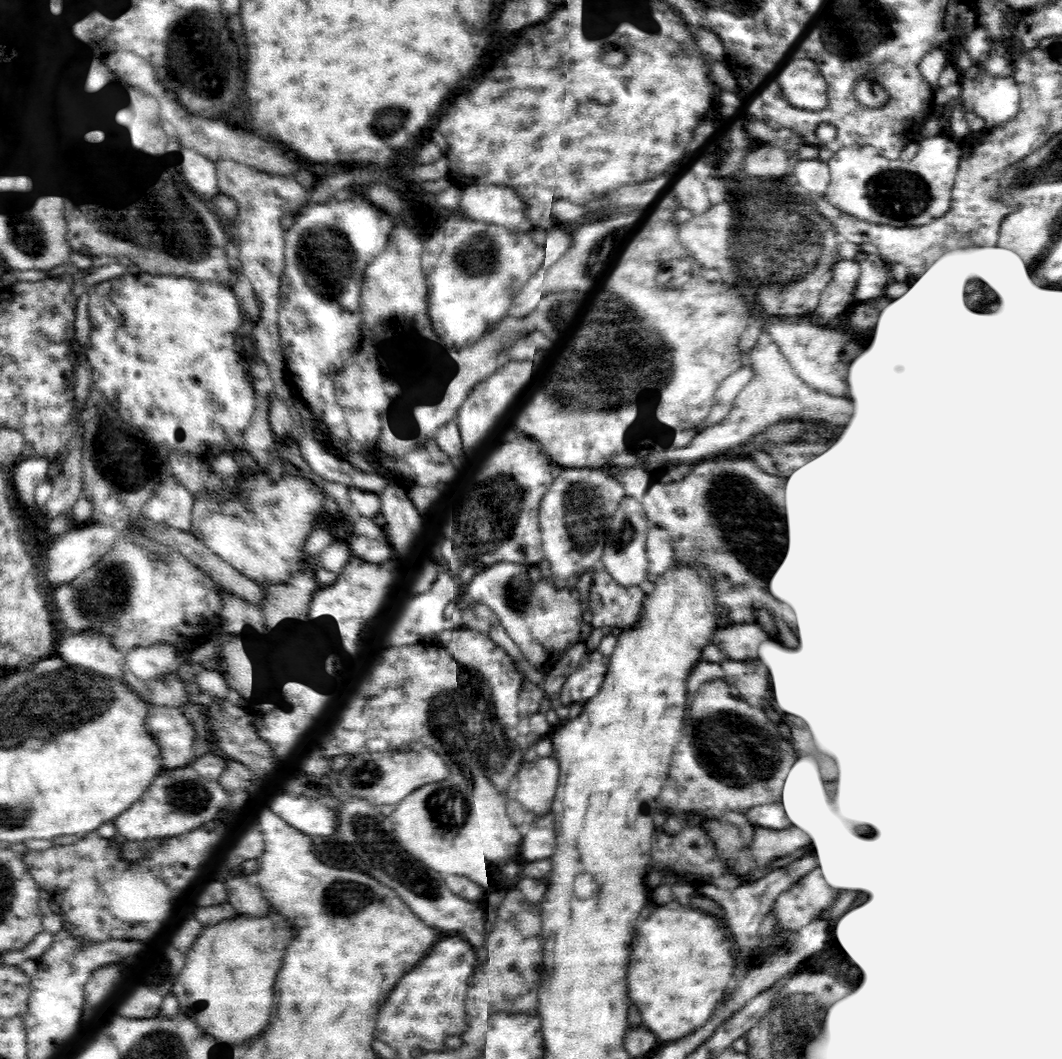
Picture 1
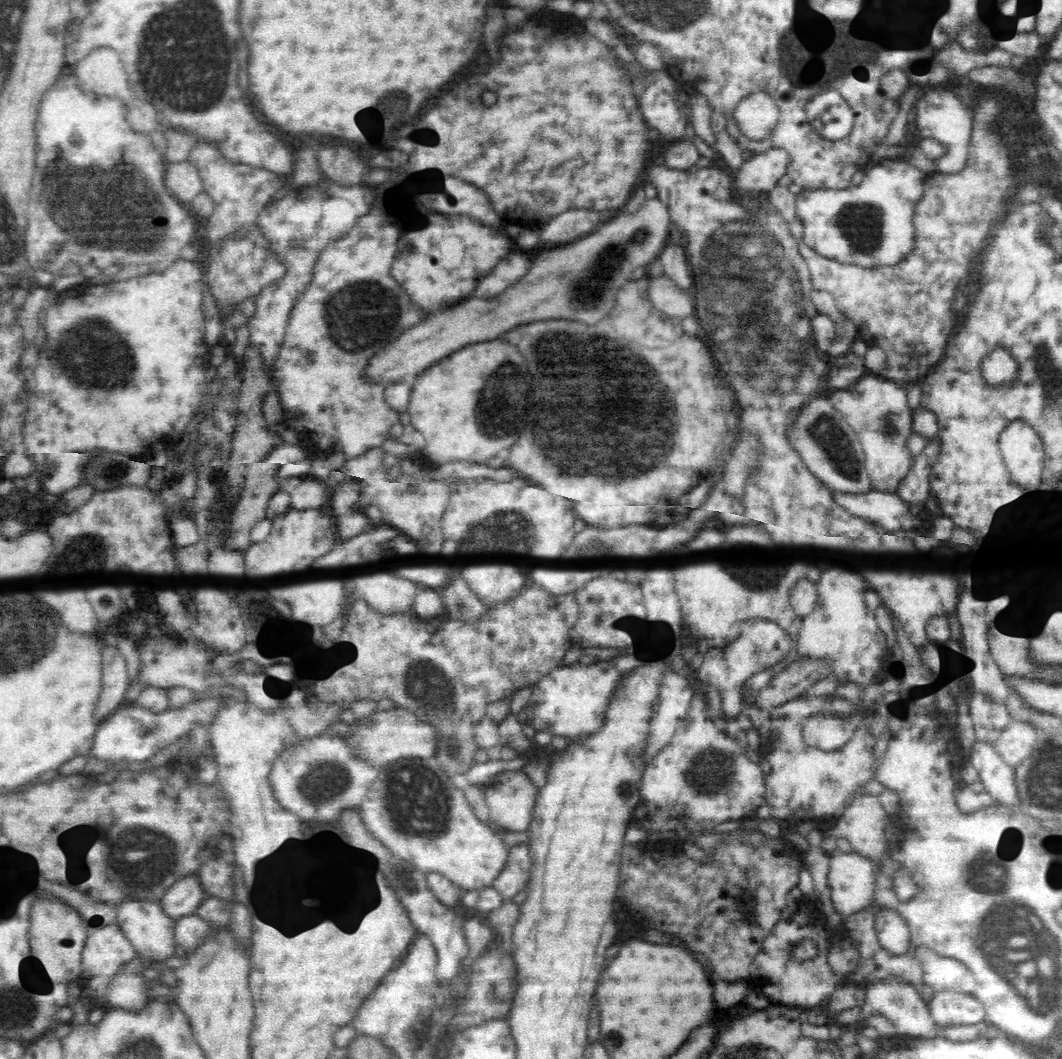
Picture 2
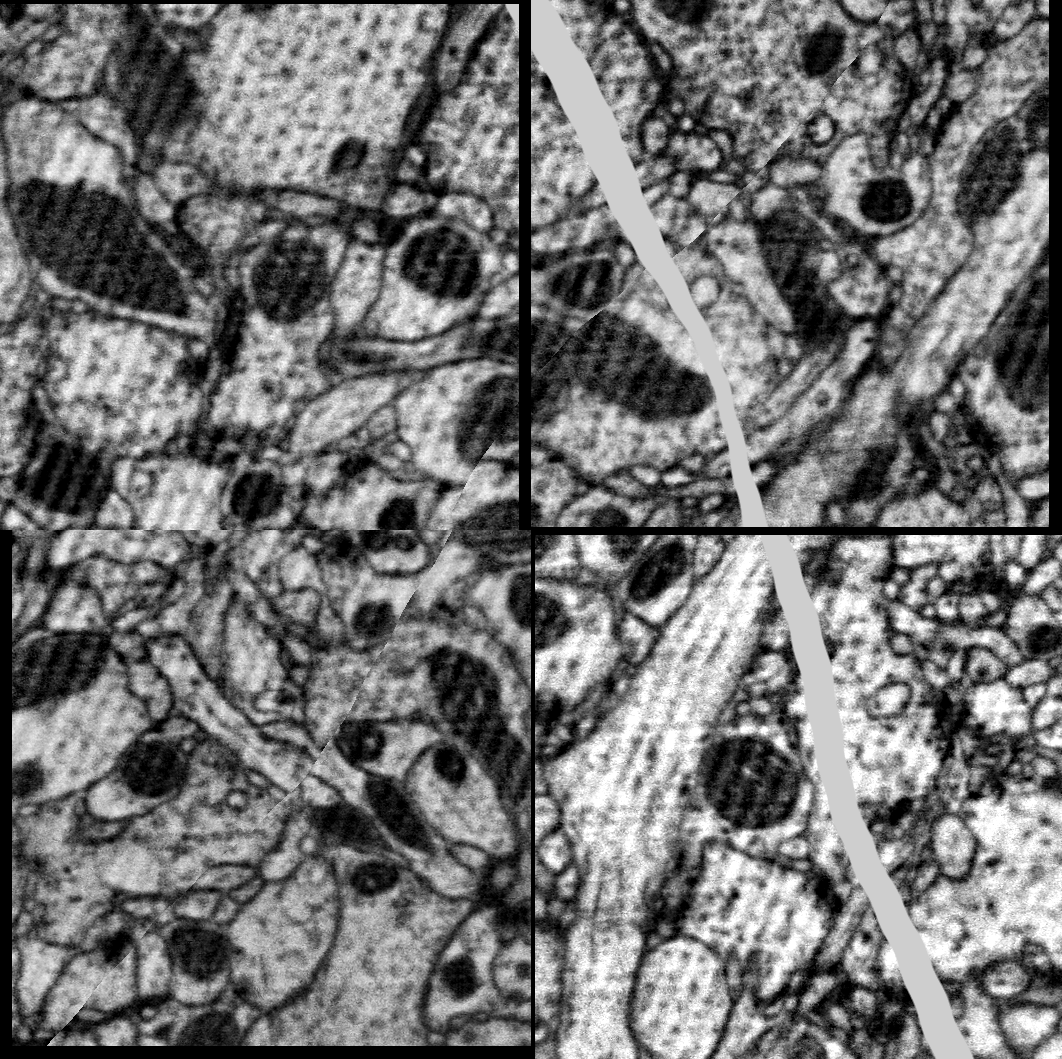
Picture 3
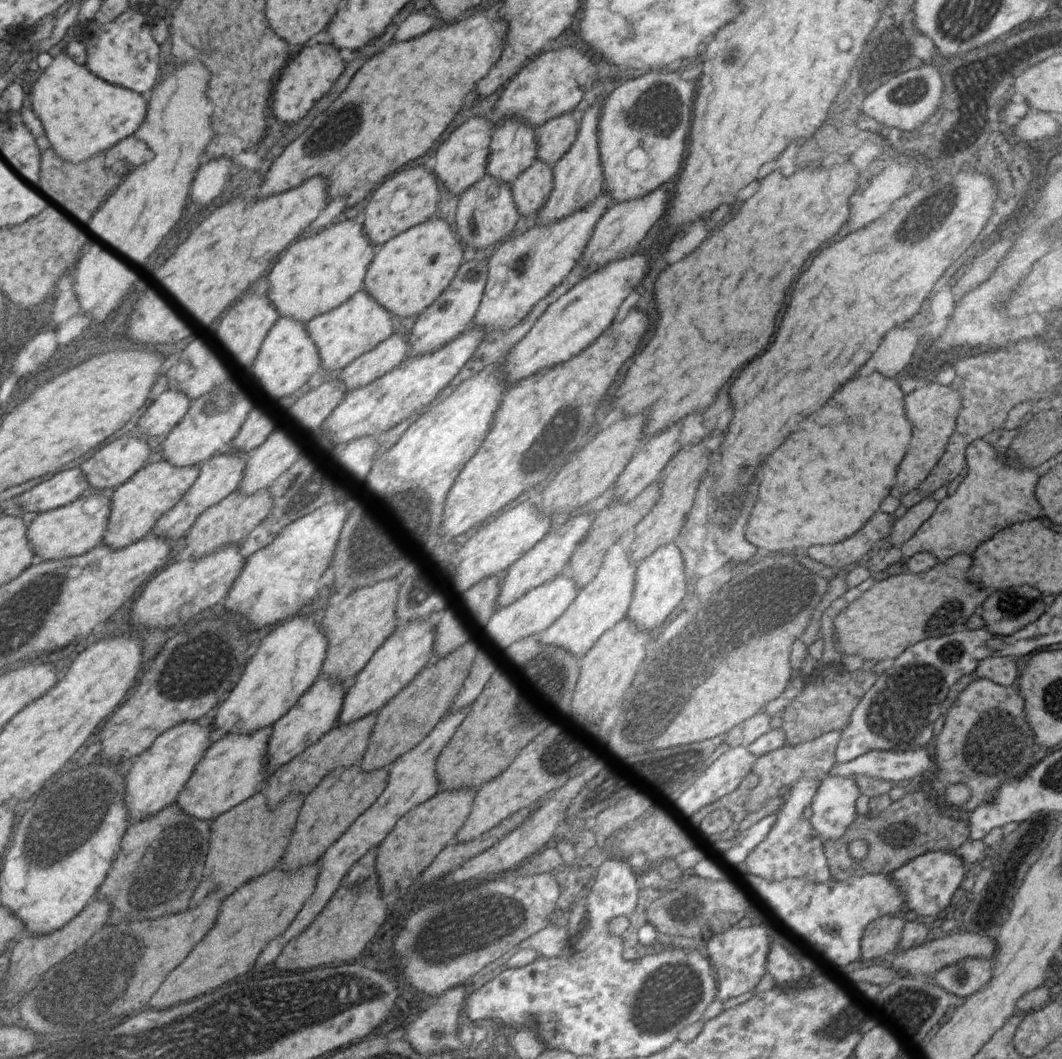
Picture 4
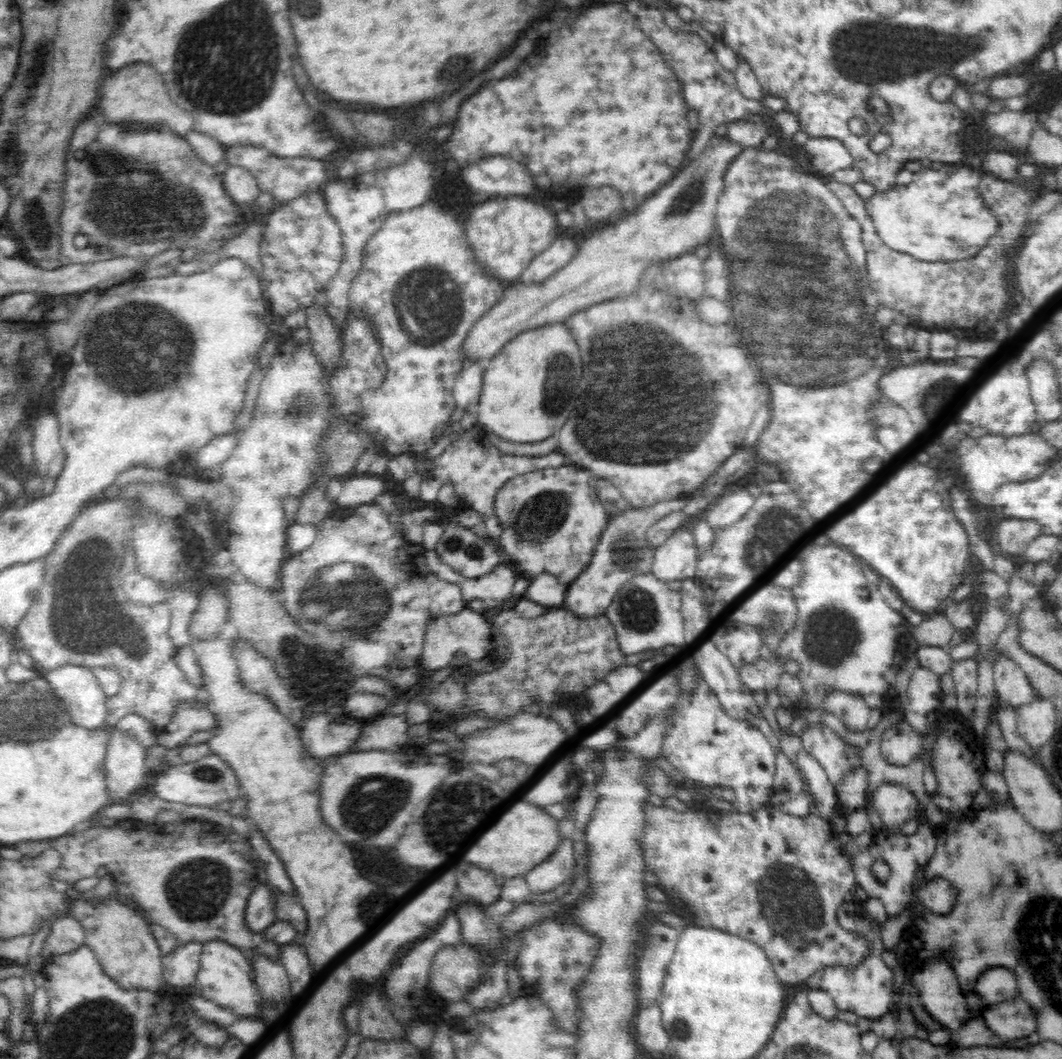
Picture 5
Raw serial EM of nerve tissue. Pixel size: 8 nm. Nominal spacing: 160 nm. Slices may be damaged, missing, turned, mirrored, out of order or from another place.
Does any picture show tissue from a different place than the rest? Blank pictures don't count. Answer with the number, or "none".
4

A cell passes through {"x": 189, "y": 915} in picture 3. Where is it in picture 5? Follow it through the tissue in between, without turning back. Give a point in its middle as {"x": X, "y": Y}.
{"x": 260, "y": 911}

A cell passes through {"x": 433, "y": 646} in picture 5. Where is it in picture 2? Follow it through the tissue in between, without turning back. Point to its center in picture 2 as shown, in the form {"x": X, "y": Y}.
{"x": 384, "y": 594}

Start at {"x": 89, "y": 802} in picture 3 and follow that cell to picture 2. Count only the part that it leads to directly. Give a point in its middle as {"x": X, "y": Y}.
{"x": 133, "y": 735}

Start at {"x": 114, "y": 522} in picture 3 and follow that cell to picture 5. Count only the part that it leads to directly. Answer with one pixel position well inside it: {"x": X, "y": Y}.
{"x": 78, "y": 616}

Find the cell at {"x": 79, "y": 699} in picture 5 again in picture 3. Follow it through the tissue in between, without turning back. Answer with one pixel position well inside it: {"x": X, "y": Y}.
{"x": 72, "y": 607}

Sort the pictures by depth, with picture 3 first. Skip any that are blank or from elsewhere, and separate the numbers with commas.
3, 1, 2, 5

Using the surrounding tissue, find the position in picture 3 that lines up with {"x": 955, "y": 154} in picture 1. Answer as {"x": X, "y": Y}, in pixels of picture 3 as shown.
{"x": 940, "y": 142}

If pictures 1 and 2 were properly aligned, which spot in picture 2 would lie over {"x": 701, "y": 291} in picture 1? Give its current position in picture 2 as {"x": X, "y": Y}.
{"x": 689, "y": 346}

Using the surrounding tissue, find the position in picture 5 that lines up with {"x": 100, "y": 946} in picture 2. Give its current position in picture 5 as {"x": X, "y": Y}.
{"x": 168, "y": 972}

